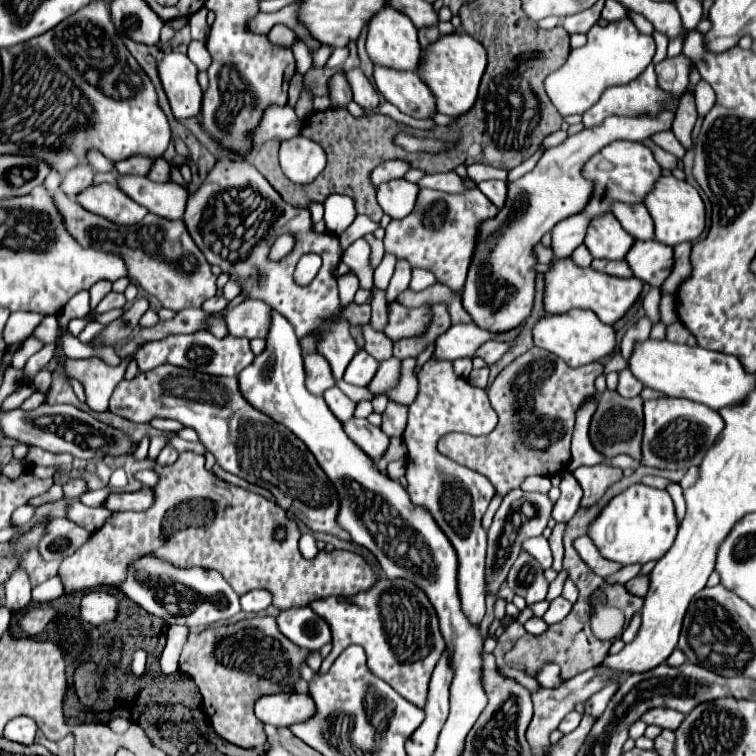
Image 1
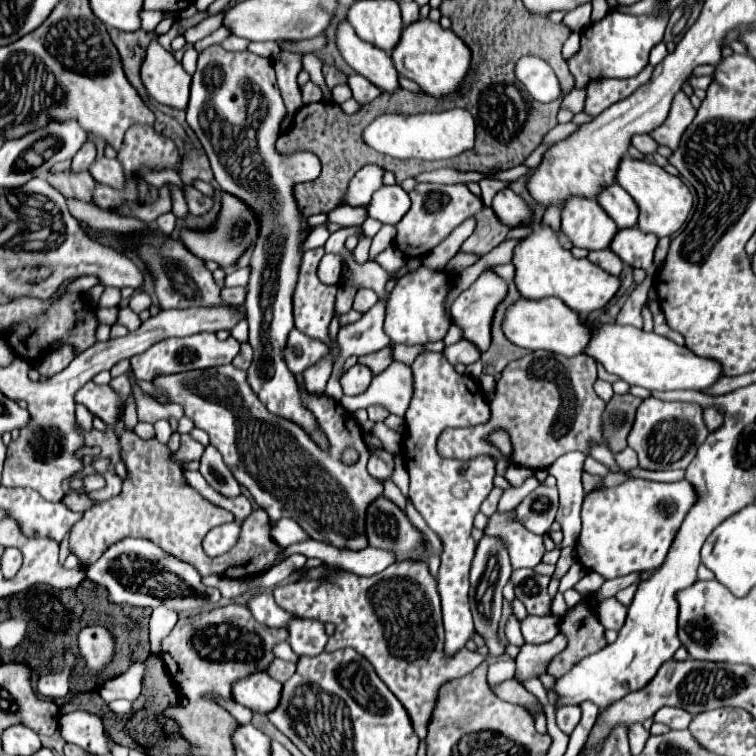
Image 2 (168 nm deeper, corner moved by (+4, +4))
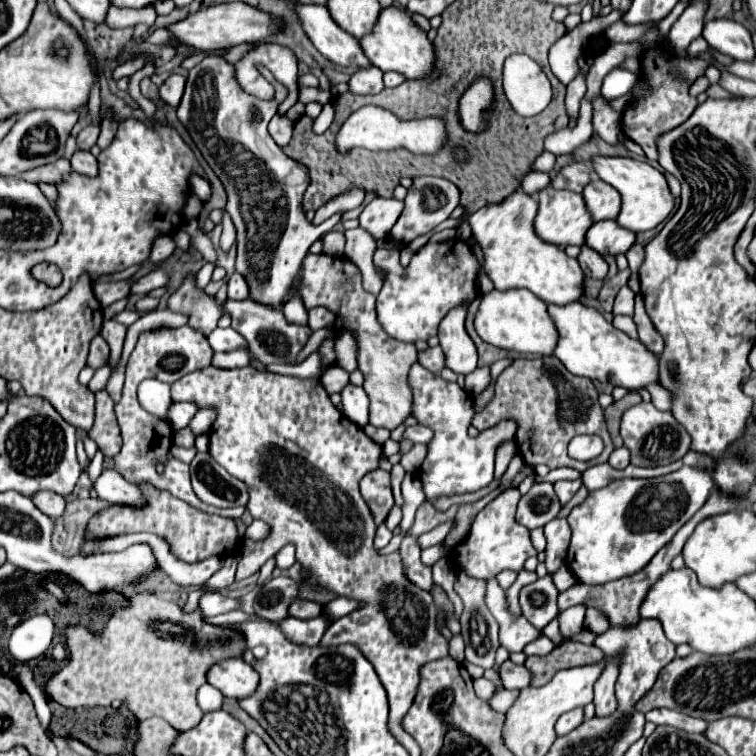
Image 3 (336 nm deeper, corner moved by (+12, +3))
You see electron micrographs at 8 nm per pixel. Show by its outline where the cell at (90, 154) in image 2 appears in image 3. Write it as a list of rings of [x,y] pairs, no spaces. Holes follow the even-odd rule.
[[[96,125],[84,127],[84,129],[78,133],[78,137],[76,137],[76,147],[82,149],[82,151],[90,151],[90,147],[96,145],[98,133],[100,133],[100,127],[96,127]]]

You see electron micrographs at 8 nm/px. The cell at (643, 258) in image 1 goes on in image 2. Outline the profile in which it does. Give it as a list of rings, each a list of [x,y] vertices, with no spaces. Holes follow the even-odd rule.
[[[622,228],[614,234],[610,250],[632,268],[644,268],[646,272],[650,272],[650,276],[654,276],[656,266],[652,258],[656,244],[658,238],[652,234],[642,234],[638,228]]]

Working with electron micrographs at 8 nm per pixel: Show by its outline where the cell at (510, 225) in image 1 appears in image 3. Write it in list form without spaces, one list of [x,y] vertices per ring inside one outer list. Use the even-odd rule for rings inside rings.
[[[460,303],[456,309],[452,309],[452,313],[448,313],[442,319],[438,329],[440,347],[444,349],[446,355],[446,367],[462,375],[472,373],[478,363],[476,345],[464,327],[466,315],[468,315],[468,303]]]

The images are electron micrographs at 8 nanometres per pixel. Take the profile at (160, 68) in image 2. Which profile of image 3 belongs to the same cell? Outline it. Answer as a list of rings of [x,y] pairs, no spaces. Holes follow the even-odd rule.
[[[170,75],[160,85],[160,99],[172,107],[178,107],[182,93],[184,93],[184,83],[186,83],[186,79],[182,75]]]

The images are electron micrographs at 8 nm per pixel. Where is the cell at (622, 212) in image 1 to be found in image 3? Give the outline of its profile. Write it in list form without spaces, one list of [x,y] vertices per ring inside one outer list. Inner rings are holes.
[[[598,177],[592,179],[584,187],[582,195],[584,195],[586,207],[588,207],[594,221],[618,217],[618,213],[620,213],[620,193],[616,193],[616,189],[612,189],[610,185],[604,185],[604,181],[600,181]]]

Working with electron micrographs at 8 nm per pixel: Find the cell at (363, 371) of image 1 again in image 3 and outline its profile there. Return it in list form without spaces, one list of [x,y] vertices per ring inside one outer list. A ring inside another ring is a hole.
[[[348,383],[342,389],[342,407],[344,407],[344,415],[356,423],[358,427],[364,427],[368,423],[368,395],[364,393],[362,387],[356,387],[352,383]]]

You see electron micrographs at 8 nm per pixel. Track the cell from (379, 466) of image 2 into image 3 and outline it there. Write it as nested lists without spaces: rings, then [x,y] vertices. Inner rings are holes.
[[[374,469],[372,473],[366,473],[360,481],[360,493],[364,501],[368,501],[376,525],[384,523],[388,511],[394,505],[392,489],[390,489],[390,473],[382,469]]]

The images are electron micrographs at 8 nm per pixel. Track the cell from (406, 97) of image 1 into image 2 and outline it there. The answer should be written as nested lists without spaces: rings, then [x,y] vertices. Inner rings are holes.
[[[348,20],[340,22],[336,28],[336,46],[344,62],[372,84],[384,92],[398,88],[398,72],[392,68],[392,58],[374,44],[360,40]]]

